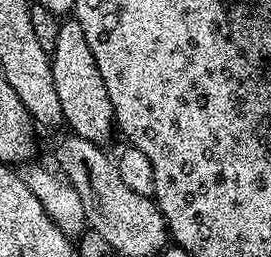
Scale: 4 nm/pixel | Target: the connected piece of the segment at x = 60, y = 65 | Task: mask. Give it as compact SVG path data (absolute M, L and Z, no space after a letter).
M75 20L62 21L58 28L58 39L51 53L53 75L55 76L55 93L59 96L59 108L63 108L63 122L70 126L72 133L88 142L105 144L109 133L114 133L115 119L111 96L107 96L107 84L99 76L95 56L83 36L83 24Z

